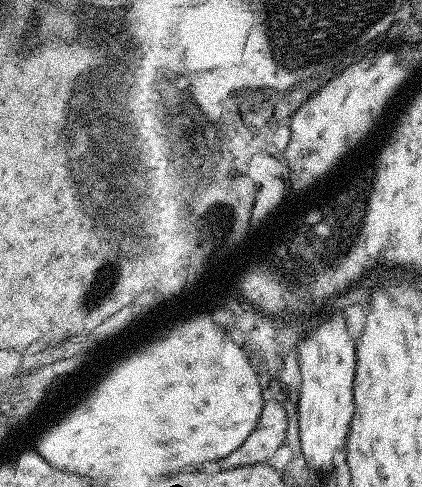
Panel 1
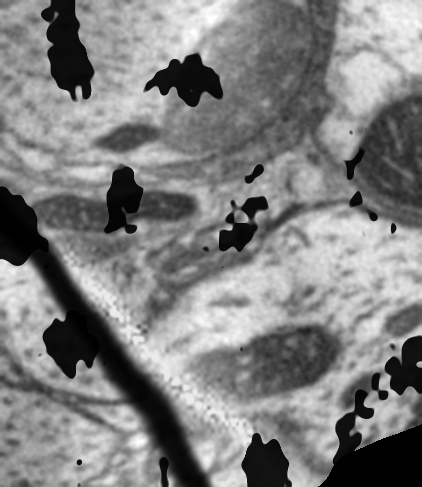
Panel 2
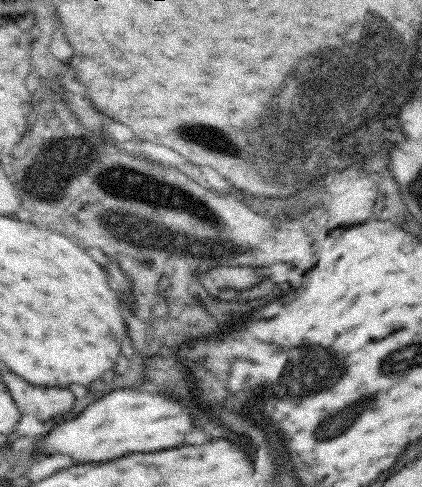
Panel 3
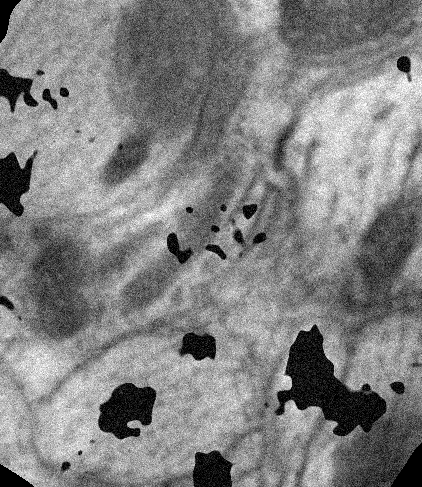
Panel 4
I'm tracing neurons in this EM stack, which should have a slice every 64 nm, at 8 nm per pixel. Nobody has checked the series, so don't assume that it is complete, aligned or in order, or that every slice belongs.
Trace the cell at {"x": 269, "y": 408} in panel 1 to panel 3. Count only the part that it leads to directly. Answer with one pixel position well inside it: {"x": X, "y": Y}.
{"x": 47, "y": 405}

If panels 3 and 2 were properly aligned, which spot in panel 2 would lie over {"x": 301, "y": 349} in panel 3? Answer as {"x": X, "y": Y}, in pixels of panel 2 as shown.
{"x": 302, "y": 332}

